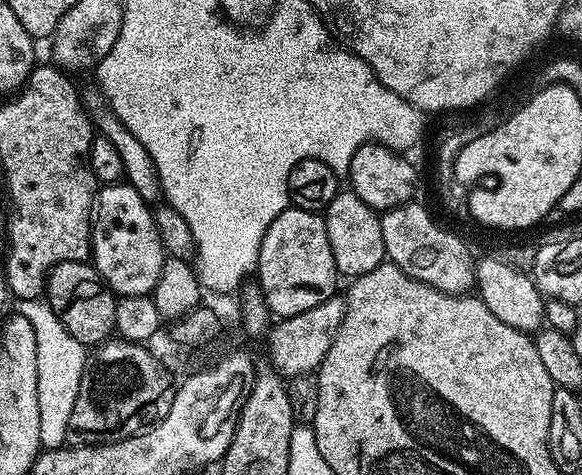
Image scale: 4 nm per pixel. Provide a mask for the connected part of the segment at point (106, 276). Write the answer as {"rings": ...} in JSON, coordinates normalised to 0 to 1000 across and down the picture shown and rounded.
{"rings":[[[216,387],[177,392],[163,411],[163,440],[156,472],[156,543],[163,566],[189,611],[196,611],[204,623],[259,619],[270,598],[270,581],[277,581],[282,541],[284,528],[270,497],[266,453],[256,427],[227,392]]]}

